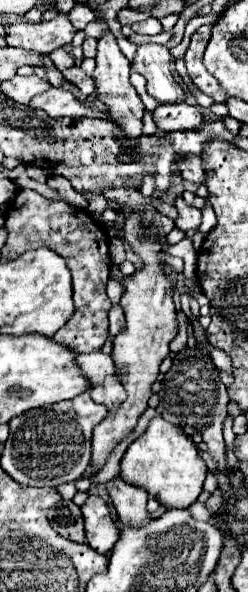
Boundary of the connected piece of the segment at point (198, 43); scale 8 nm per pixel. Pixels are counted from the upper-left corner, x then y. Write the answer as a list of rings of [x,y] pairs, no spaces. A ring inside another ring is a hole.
[[[202,26],[192,34],[190,46],[186,50],[186,70],[192,78],[192,82],[206,94],[210,94],[216,102],[226,102],[226,94],[222,92],[222,88],[218,86],[216,78],[212,74],[206,72],[204,64],[202,64],[202,54],[206,50],[206,44],[210,40],[210,30],[212,26]]]

